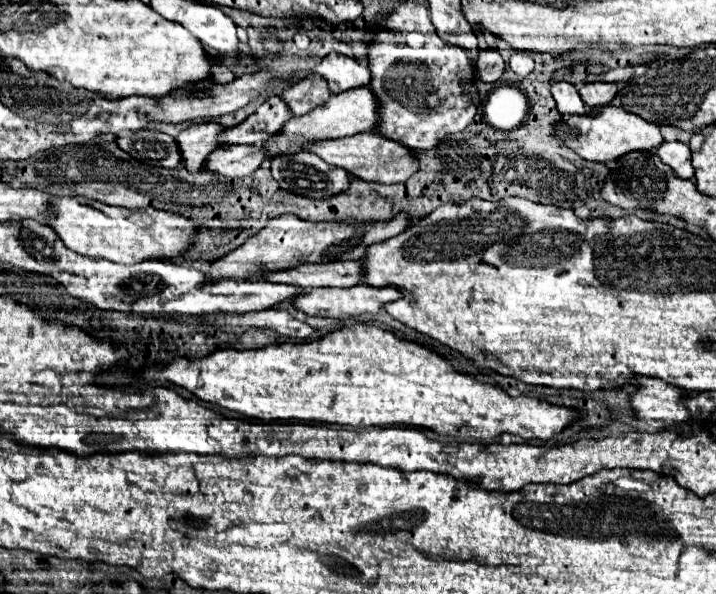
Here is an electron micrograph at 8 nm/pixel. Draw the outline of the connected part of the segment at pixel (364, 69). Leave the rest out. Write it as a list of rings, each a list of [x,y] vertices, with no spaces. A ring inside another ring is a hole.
[[[331,53],[327,59],[323,59],[315,71],[327,79],[331,93],[343,93],[347,89],[369,85],[369,67],[357,59],[337,53]]]

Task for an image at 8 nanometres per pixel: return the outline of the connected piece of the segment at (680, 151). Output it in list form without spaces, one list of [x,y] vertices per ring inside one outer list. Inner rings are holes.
[[[665,141],[657,151],[657,157],[673,169],[673,173],[681,179],[691,179],[695,175],[695,169],[691,165],[691,151],[683,143],[669,143]]]

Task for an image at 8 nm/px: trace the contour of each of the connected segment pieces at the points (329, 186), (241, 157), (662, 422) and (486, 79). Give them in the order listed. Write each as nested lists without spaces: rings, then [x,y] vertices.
[[[307,153],[281,155],[281,157],[273,159],[271,173],[281,189],[301,195],[301,197],[309,197],[309,199],[329,199],[331,195],[339,195],[341,191],[349,189],[349,181],[351,181],[351,175],[345,169],[333,167],[333,165],[325,163],[321,157],[307,155]]]
[[[217,145],[209,153],[209,159],[205,161],[207,171],[225,175],[225,177],[247,177],[255,169],[261,167],[265,159],[265,153],[261,147],[253,145]]]
[[[641,377],[639,389],[631,395],[631,405],[635,407],[639,421],[645,423],[647,431],[665,431],[677,423],[689,423],[689,409],[683,405],[687,391],[673,387],[663,379]]]
[[[481,51],[477,59],[475,77],[483,83],[495,83],[501,79],[505,69],[507,69],[507,63],[499,51]]]

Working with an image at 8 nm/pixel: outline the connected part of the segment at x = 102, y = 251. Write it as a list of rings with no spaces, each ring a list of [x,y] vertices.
[[[53,197],[53,207],[57,209],[57,215],[51,217],[49,223],[71,251],[87,257],[103,257],[113,263],[175,259],[189,251],[189,247],[195,243],[195,233],[199,231],[195,221],[151,207],[135,209],[135,217],[131,217],[131,209],[111,207],[99,201],[89,201],[85,197]]]

